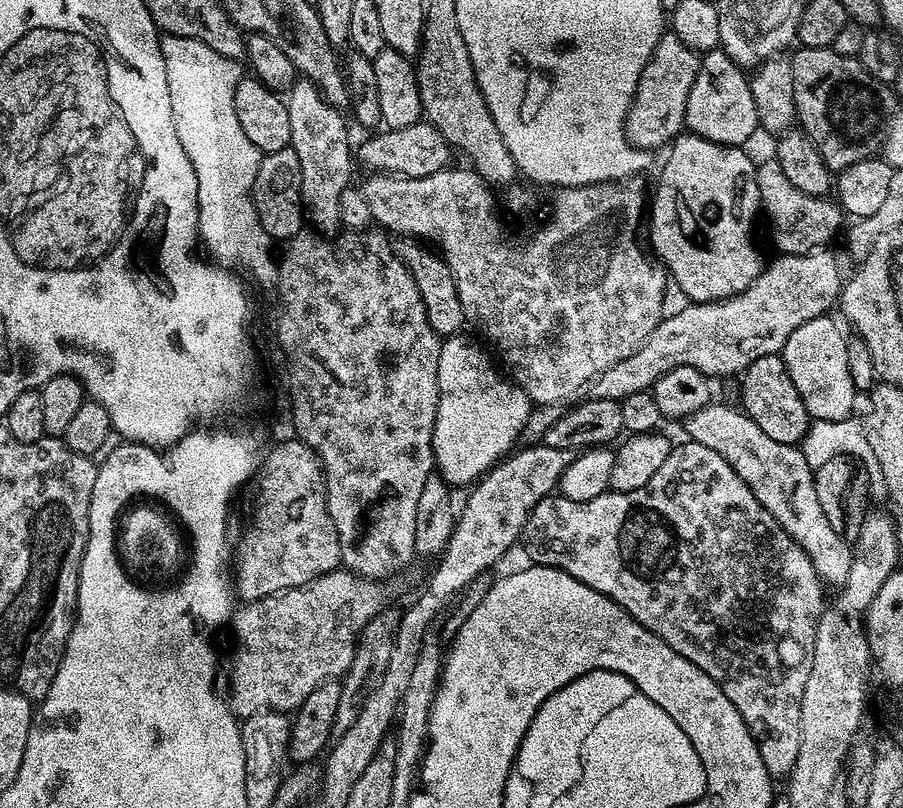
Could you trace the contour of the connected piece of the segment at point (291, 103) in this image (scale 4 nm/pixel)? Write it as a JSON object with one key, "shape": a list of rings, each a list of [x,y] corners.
{"shape":[[[307,78],[297,79],[296,85],[292,88],[291,92],[287,93],[286,103],[288,105],[288,113],[290,114],[290,138],[292,139],[291,148],[294,150],[294,154],[298,154],[298,163],[302,165],[302,194],[304,195],[304,203],[306,205],[307,211],[321,224],[322,227],[328,228],[336,219],[342,216],[339,206],[339,195],[342,194],[344,188],[349,187],[350,180],[348,180],[348,175],[352,172],[352,160],[354,164],[354,156],[348,153],[348,128],[344,125],[344,120],[342,117],[341,109],[333,108],[332,105],[328,104],[324,100],[324,96],[320,93],[319,88],[316,87],[313,81]]]}

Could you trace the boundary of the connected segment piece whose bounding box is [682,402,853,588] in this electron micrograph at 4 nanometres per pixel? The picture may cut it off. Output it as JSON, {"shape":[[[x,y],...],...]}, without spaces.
{"shape":[[[713,402],[683,421],[687,436],[693,443],[707,446],[722,454],[732,469],[751,488],[751,492],[771,516],[803,547],[815,572],[825,585],[841,587],[849,574],[853,547],[835,533],[818,503],[814,469],[802,450],[791,444],[774,441],[759,429],[758,424],[739,409]]]}

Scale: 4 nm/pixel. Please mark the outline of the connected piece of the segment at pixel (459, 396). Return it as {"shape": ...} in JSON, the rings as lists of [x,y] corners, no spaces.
{"shape":[[[460,334],[447,337],[441,343],[438,358],[440,397],[432,454],[438,475],[449,486],[475,485],[509,451],[512,442],[519,439],[534,407],[519,384],[508,378],[503,380],[496,373],[497,365],[488,361],[489,353],[483,347],[475,348],[462,337]]]}

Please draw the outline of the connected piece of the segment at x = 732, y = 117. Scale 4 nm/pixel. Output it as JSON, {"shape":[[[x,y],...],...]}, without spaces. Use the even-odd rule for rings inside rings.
{"shape":[[[723,50],[715,51],[703,53],[694,86],[690,86],[690,98],[686,98],[684,122],[689,133],[710,142],[744,146],[747,145],[747,140],[758,132],[760,123],[752,97],[752,85],[739,64],[735,64]]]}

